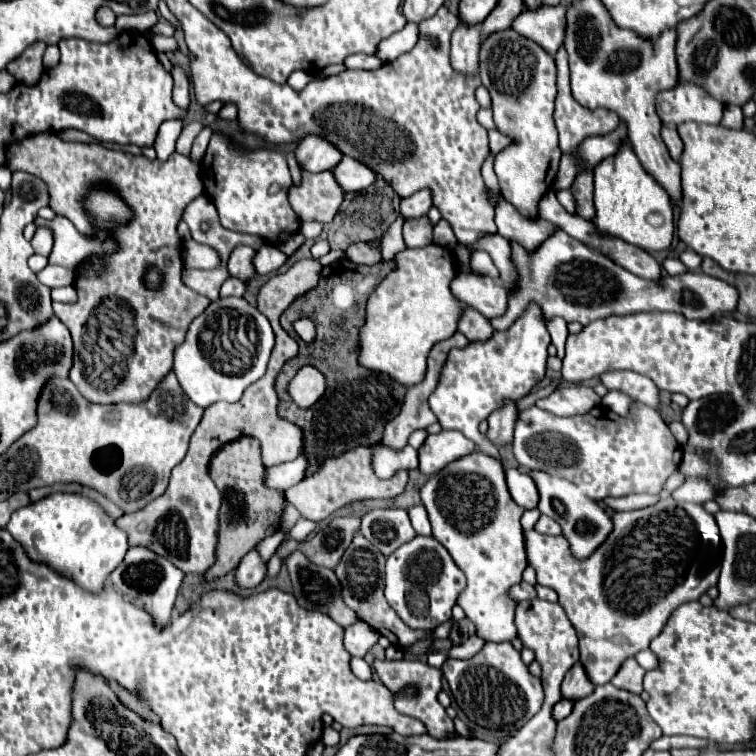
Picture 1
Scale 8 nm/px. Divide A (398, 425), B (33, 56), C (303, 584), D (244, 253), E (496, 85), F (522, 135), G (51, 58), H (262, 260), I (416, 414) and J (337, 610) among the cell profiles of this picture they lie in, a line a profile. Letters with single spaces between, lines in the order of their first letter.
A I
B
C J
D
E F
G
H

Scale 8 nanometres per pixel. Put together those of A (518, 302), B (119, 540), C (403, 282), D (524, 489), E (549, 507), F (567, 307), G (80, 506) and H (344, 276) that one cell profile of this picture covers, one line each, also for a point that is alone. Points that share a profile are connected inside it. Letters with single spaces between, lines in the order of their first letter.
A F
B G
C
D
E
H

